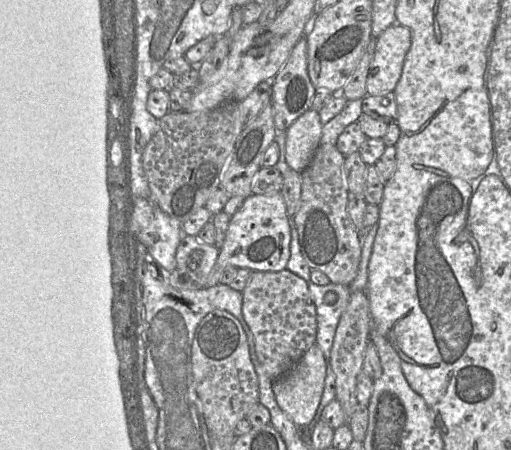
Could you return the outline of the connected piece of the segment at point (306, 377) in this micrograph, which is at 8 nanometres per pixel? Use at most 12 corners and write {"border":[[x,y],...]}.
{"border":[[319,346],[273,384],[278,406],[310,424],[324,391]]}

